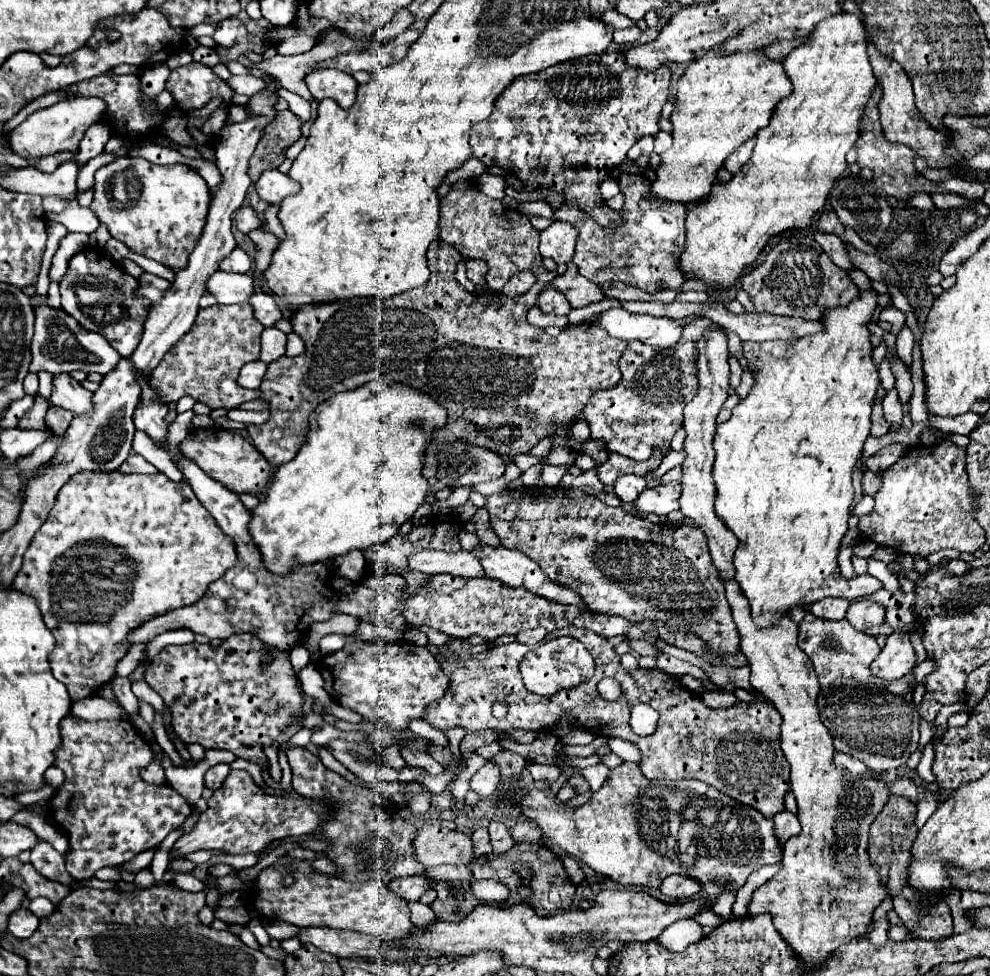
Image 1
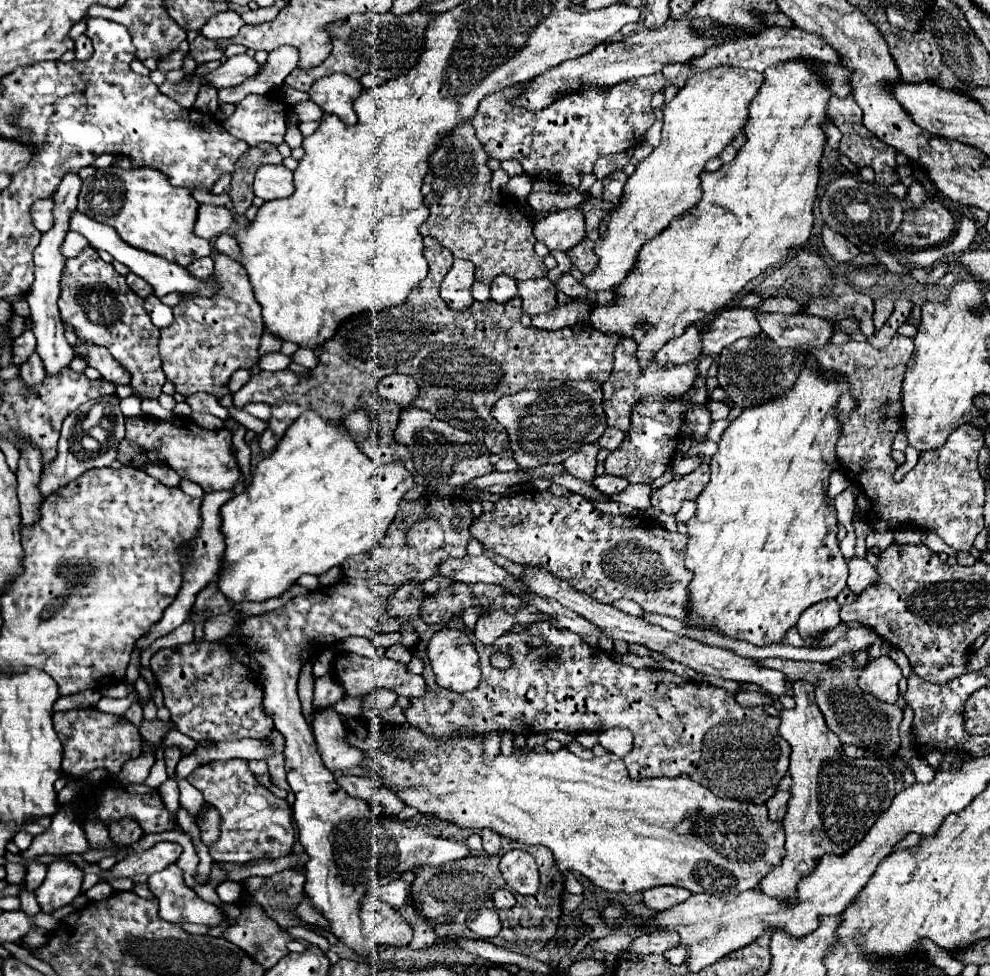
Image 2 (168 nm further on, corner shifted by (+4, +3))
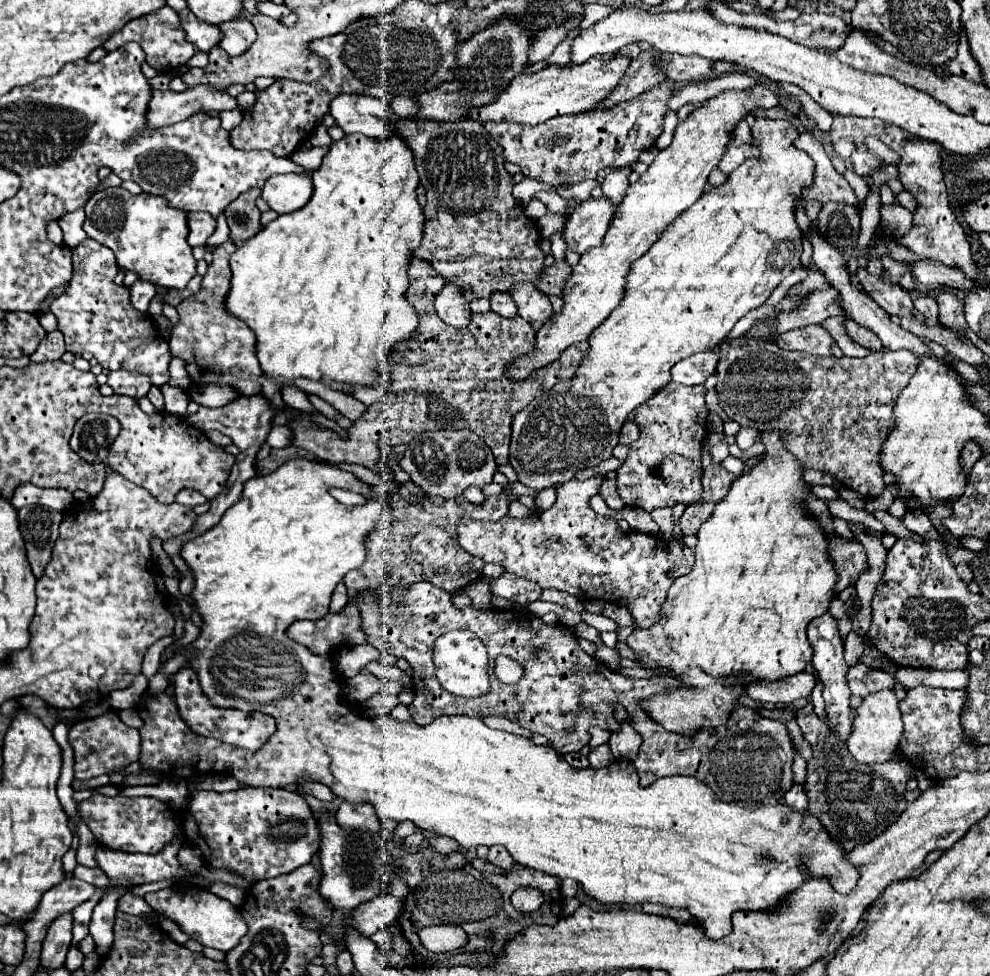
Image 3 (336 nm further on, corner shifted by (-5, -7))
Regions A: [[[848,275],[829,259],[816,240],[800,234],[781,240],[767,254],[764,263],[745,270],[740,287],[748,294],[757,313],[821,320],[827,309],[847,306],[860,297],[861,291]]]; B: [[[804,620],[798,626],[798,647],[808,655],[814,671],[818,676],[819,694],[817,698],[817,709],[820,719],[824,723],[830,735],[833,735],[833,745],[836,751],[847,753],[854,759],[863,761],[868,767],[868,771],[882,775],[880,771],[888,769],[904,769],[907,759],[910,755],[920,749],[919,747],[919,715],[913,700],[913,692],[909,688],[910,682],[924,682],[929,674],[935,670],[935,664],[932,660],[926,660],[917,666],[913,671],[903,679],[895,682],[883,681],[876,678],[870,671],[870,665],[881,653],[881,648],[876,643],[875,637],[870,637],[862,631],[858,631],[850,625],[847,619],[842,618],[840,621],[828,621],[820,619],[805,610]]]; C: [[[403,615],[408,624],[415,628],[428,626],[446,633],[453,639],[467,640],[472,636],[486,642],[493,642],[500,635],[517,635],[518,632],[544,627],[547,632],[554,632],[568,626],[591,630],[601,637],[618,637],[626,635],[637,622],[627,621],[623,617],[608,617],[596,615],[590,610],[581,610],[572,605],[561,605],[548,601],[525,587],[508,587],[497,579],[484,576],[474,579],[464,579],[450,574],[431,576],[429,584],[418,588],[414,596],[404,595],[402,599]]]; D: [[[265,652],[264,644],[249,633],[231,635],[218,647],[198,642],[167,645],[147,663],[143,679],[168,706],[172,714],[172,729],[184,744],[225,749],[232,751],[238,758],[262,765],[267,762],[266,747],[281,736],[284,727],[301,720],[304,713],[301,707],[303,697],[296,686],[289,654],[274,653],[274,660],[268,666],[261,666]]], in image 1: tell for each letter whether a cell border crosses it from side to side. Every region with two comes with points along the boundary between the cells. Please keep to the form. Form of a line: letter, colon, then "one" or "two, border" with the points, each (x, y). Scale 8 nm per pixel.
A: one
B: one
C: one
D: one

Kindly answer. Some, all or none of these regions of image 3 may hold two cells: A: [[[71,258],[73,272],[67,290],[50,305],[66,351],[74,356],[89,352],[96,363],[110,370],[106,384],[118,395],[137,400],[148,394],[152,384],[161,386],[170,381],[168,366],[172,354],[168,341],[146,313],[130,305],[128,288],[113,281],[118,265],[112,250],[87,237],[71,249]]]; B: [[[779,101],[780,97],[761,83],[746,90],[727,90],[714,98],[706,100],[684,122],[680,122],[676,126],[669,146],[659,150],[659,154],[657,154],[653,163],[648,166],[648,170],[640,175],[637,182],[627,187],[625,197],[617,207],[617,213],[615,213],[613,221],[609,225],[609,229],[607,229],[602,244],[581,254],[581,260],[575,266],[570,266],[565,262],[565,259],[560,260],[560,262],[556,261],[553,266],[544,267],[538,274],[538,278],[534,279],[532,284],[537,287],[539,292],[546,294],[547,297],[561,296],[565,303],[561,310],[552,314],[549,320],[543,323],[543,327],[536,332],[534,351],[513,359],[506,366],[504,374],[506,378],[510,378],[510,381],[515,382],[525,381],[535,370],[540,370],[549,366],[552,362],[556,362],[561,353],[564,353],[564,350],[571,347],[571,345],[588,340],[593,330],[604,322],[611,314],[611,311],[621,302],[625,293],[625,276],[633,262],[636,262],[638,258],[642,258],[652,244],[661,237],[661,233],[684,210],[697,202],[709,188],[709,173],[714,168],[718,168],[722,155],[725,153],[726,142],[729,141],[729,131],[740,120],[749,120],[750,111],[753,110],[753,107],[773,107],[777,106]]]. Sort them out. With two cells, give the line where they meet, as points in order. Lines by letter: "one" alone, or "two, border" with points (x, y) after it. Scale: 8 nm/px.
A: two, border (110, 371), (128, 368), (145, 374), (152, 383)
B: two, border (571, 266), (570, 274), (561, 287), (562, 296)

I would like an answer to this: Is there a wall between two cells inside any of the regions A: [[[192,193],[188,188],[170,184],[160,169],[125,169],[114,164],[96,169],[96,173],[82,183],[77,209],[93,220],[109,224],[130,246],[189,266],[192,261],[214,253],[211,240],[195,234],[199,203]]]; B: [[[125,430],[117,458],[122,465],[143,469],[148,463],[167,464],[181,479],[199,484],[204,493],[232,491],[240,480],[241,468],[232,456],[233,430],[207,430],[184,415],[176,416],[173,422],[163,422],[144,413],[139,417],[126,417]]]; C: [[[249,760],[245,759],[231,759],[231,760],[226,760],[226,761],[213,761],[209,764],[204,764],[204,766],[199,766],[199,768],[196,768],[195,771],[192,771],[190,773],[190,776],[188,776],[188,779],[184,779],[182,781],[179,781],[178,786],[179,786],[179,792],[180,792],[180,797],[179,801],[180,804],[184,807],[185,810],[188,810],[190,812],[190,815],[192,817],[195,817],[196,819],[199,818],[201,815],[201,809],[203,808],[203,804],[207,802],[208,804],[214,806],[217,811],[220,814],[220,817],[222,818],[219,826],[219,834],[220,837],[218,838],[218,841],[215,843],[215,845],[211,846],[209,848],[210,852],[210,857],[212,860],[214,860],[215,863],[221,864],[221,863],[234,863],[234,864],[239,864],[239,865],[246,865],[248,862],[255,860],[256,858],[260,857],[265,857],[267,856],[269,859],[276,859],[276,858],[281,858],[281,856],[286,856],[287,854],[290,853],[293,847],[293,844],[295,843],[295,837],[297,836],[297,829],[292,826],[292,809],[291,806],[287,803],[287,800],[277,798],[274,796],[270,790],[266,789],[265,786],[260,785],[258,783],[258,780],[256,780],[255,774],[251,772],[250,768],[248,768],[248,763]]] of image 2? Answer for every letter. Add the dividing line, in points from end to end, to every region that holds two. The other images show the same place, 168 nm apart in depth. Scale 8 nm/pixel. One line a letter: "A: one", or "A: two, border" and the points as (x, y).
A: one
B: one
C: two, border (186, 780), (196, 790), (205, 801)

